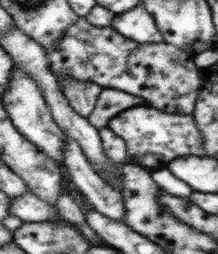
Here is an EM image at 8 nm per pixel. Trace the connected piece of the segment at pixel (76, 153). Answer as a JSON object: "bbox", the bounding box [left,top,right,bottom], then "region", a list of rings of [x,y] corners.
{"bbox":[63,136,125,222],"region":[[[67,136],[65,141],[63,162],[72,177],[72,184],[92,204],[94,211],[116,222],[125,222],[122,193],[100,178],[76,140]]]}

